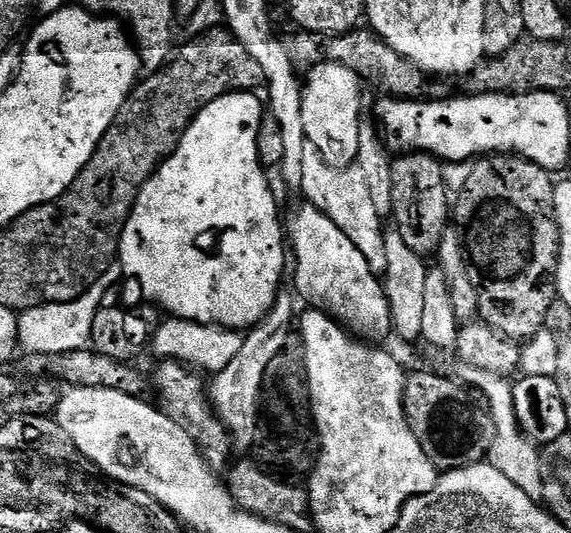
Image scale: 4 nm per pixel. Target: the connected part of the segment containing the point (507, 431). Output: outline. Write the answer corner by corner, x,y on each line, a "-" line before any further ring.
462,366
460,372
462,372
463,378
461,378
461,381
467,387
475,386
486,397
484,406
490,419
494,421
494,439
488,455
489,465
494,466
496,472
504,472
504,476
508,476
508,480
512,480
512,484
516,484
516,488
520,488
520,492
524,492
529,498
541,499
542,456
539,447
531,442
520,428
516,416
514,387
511,379
501,374
484,372
480,368
472,368
471,366

